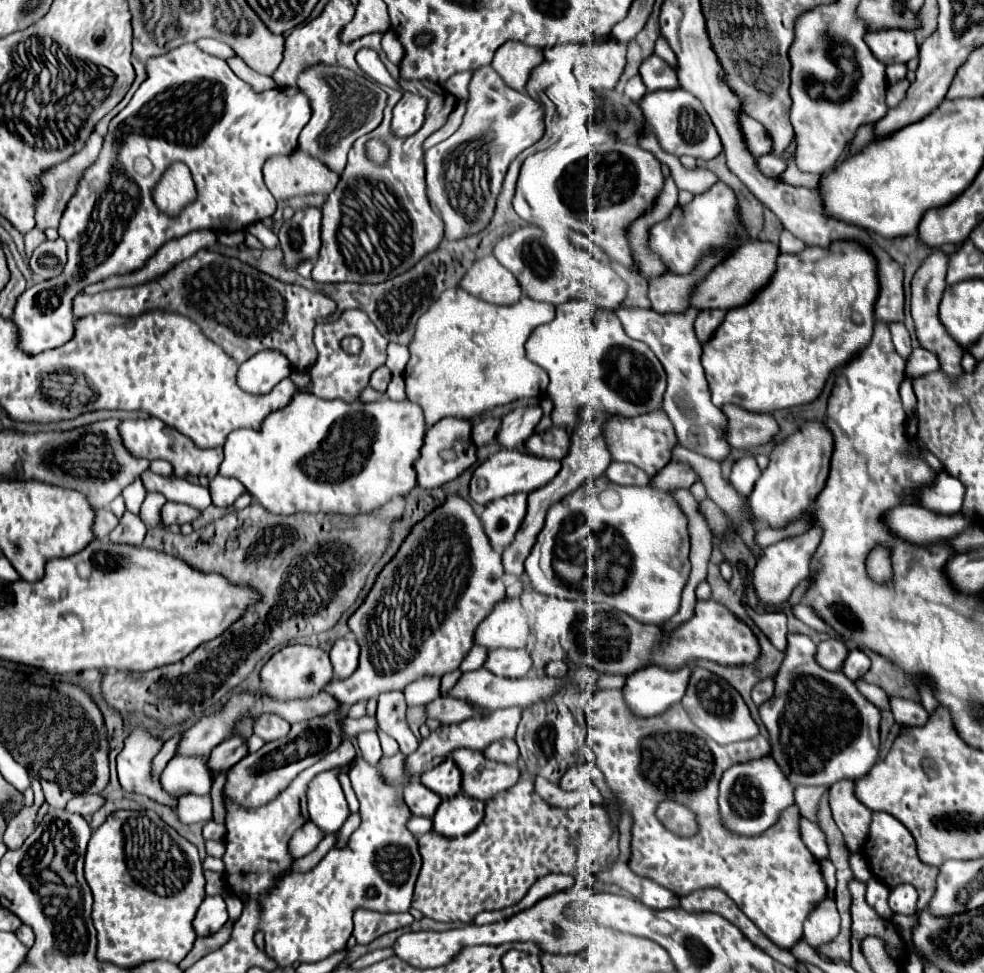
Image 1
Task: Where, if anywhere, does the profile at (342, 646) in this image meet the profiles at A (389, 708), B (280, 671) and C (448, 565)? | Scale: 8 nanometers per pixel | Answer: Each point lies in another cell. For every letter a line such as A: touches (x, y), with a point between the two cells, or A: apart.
A: apart
B: touches (331, 664)
C: touches (358, 659)

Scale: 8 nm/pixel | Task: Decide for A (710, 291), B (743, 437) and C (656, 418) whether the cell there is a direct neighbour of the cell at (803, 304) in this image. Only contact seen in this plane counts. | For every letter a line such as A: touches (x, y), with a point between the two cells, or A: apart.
A: touches (760, 288)
B: touches (745, 409)
C: apart

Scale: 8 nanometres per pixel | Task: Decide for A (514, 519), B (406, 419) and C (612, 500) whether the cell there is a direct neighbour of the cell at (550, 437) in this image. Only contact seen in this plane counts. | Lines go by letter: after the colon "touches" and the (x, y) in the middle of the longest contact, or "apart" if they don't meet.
A: apart
B: apart
C: apart

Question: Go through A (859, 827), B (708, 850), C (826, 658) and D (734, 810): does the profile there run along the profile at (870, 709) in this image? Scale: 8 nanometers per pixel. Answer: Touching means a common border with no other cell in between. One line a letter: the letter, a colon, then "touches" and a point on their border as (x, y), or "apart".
A: touches (841, 780)
B: touches (770, 744)
C: touches (820, 664)
D: touches (781, 770)

